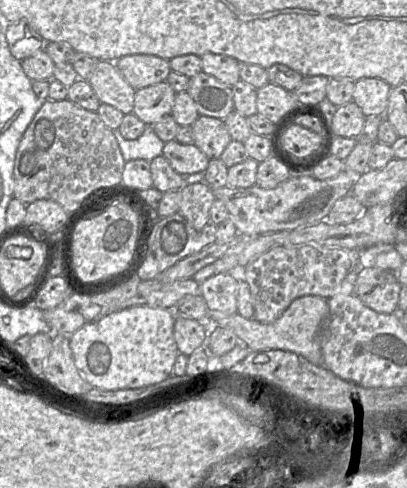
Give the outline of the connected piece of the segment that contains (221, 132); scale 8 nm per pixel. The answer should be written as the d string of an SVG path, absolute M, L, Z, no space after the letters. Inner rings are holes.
M199 115L191 125L194 144L209 158L220 158L231 136L223 119Z

